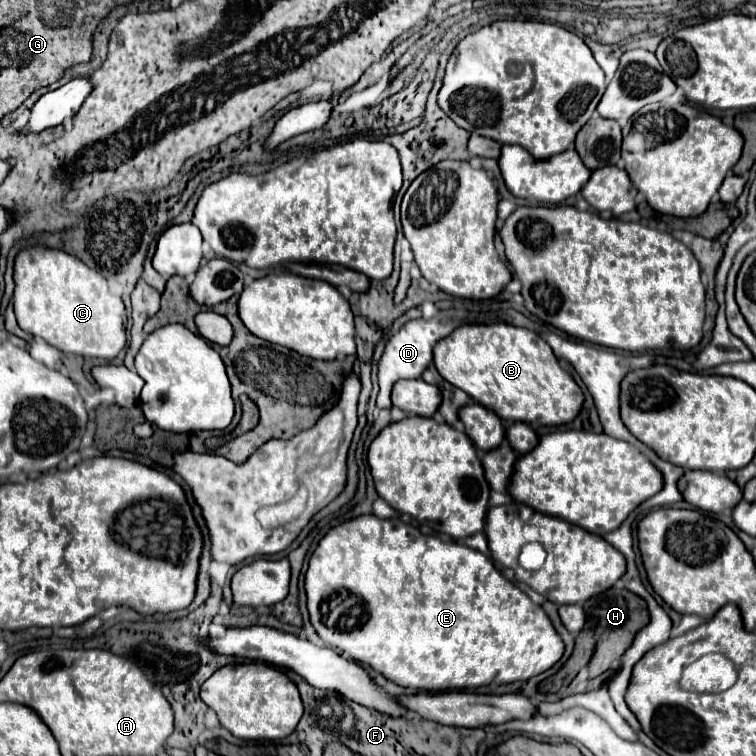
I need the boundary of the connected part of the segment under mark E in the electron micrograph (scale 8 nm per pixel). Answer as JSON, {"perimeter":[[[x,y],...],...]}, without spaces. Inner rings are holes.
{"perimeter":[[[361,515],[357,519],[345,521],[337,527],[333,527],[317,545],[309,559],[309,567],[305,573],[305,593],[307,593],[307,611],[311,617],[311,625],[315,627],[317,635],[341,651],[341,655],[359,661],[363,665],[369,665],[389,681],[401,685],[401,687],[411,687],[419,691],[447,691],[447,689],[467,689],[467,687],[481,687],[489,683],[513,683],[513,681],[525,681],[533,675],[539,675],[553,667],[565,647],[557,631],[553,629],[549,617],[545,611],[535,605],[517,585],[507,581],[501,571],[493,565],[493,561],[465,545],[459,543],[443,543],[439,537],[433,535],[423,535],[419,529],[401,523],[399,519],[377,519],[375,515]]]}

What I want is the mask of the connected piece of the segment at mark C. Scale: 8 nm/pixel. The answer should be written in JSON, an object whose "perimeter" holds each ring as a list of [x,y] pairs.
{"perimeter":[[[43,245],[25,247],[15,257],[15,315],[17,323],[23,331],[37,335],[45,339],[49,345],[61,349],[63,353],[75,353],[75,355],[89,355],[111,361],[117,357],[117,353],[125,347],[125,303],[119,295],[113,295],[109,291],[107,279],[97,273],[91,267],[85,267],[81,259],[77,259],[71,253],[65,253],[61,249],[49,249]]]}

